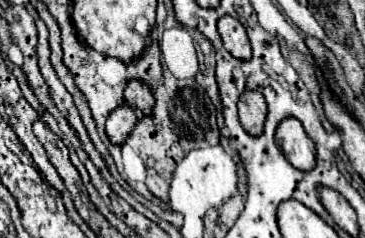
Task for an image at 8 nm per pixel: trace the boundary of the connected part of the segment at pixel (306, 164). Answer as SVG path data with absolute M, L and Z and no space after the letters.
M292 116L282 120L276 128L276 144L298 170L310 170L314 166L314 142L310 140L310 136L306 136L300 120L294 120Z

